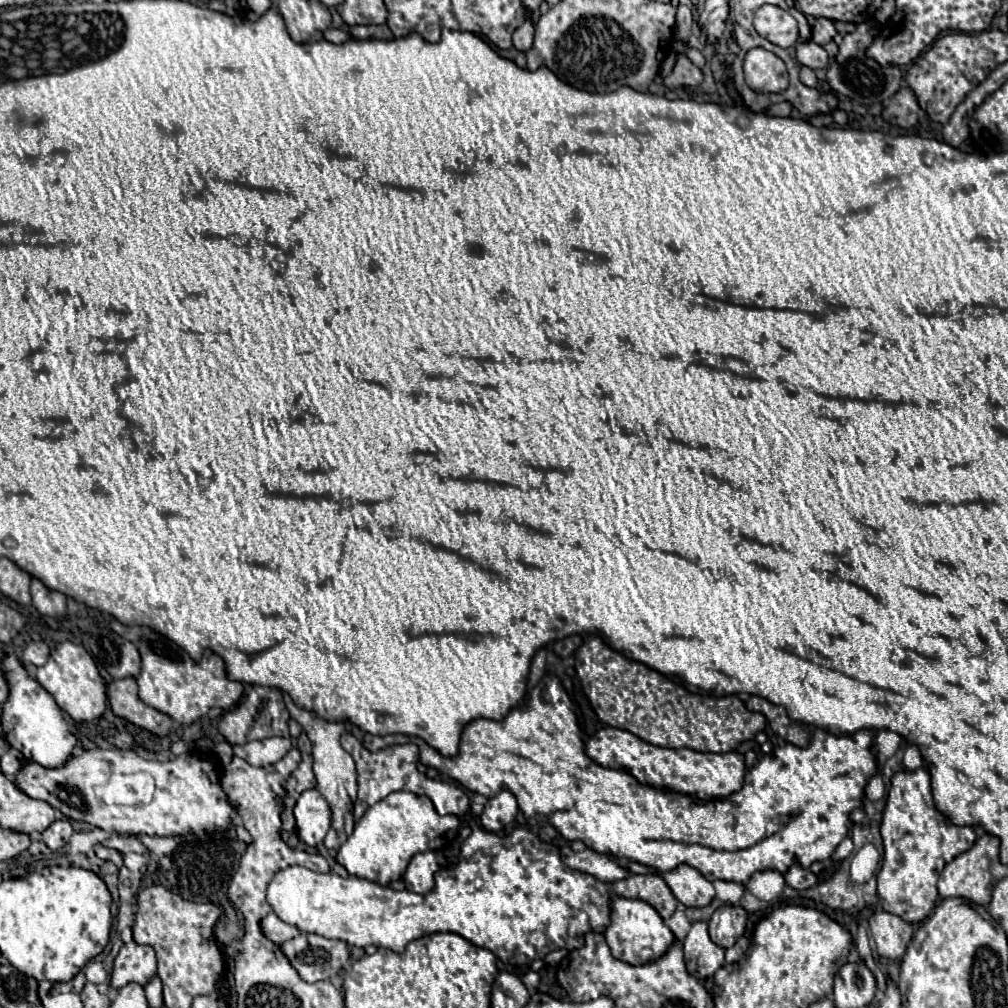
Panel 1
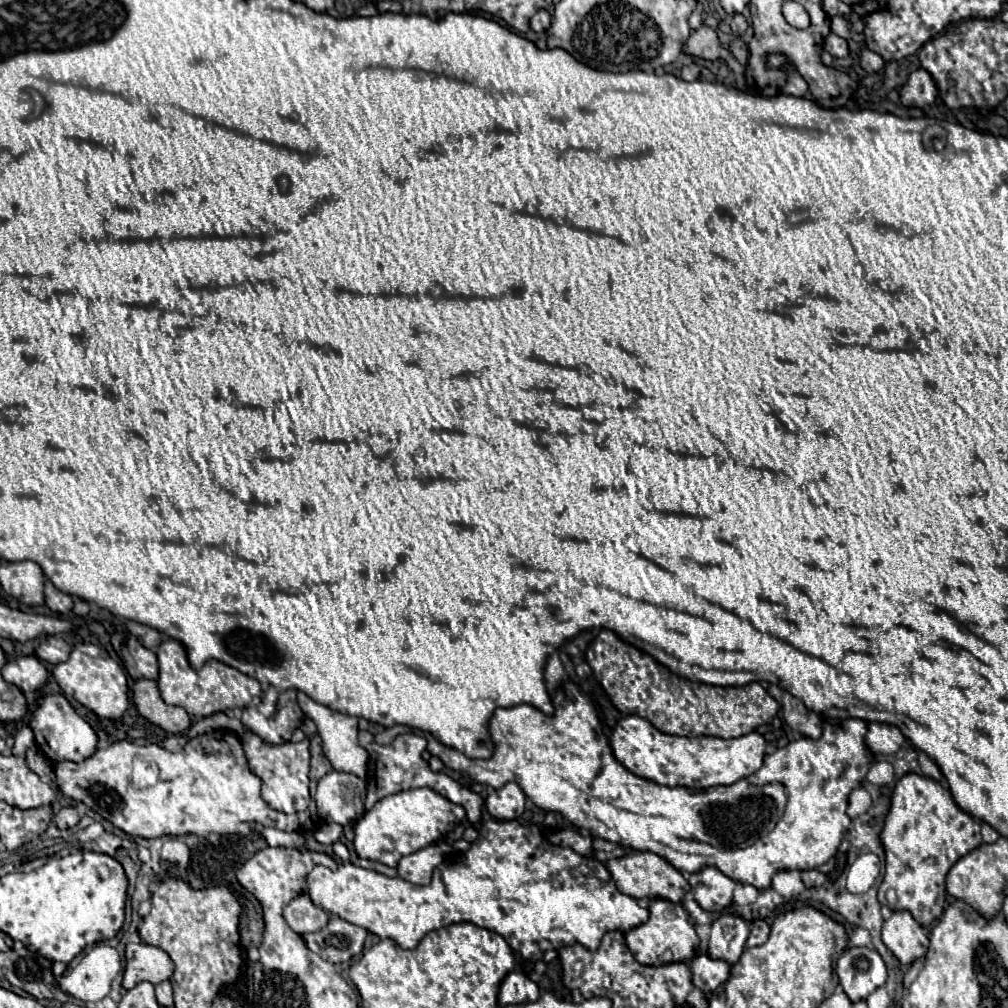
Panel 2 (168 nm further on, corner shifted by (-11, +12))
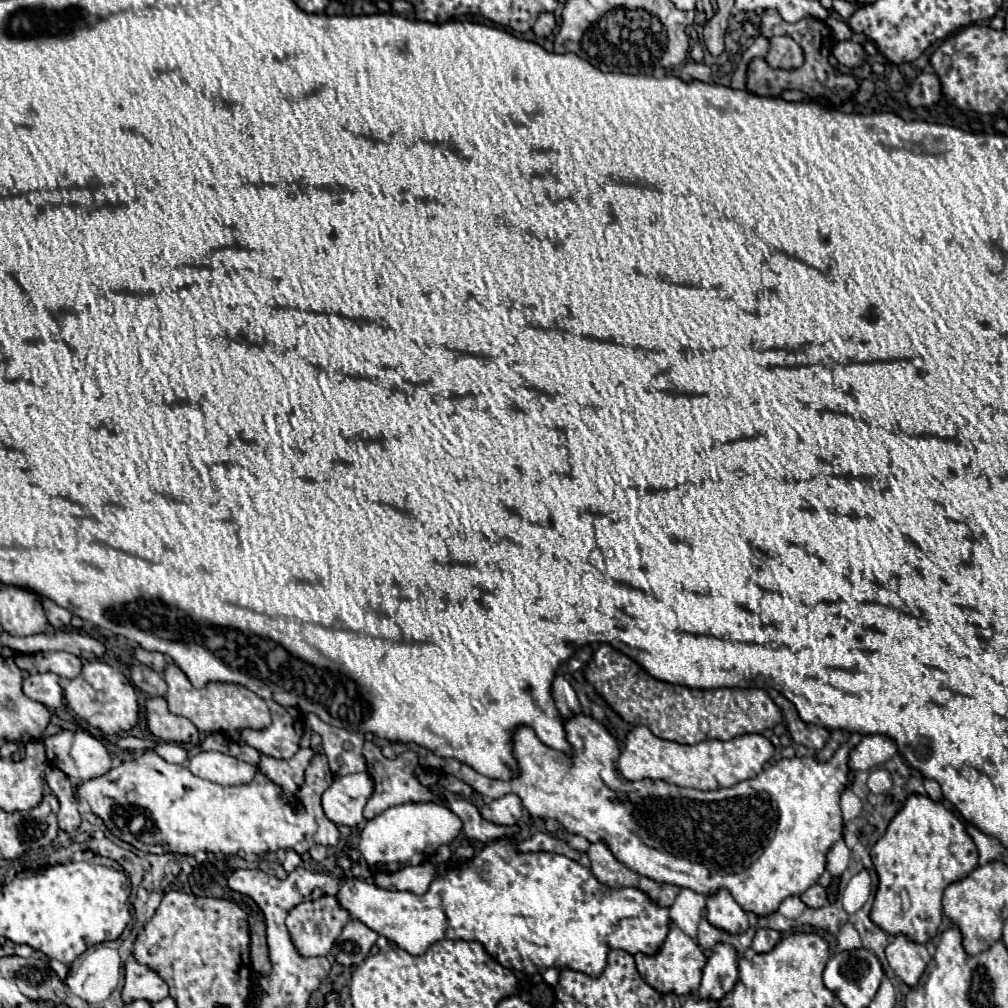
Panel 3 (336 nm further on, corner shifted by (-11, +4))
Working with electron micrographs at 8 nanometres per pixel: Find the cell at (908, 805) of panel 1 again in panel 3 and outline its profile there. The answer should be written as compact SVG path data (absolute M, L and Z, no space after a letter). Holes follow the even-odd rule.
M911 793L885 835L873 845L871 859L879 875L871 919L889 935L903 933L917 943L927 943L937 935L943 919L943 889L967 877L977 867L979 855L967 825L955 813L927 795ZM903 893L909 897L909 905L905 905Z

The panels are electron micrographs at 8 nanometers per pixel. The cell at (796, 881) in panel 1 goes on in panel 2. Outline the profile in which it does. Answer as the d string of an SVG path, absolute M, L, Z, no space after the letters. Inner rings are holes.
M809 869L809 871L801 873L801 879L803 879L805 887L821 887L827 877L819 869Z

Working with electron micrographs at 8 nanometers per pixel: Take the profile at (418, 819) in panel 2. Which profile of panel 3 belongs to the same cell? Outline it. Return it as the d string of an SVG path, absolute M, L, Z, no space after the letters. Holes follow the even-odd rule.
M405 803L367 821L359 837L359 851L373 871L393 873L405 865L419 865L433 857L439 845L451 843L461 831L461 819L437 803Z

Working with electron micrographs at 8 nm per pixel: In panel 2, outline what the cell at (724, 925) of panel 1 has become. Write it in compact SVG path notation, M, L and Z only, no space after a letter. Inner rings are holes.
M727 913L721 915L711 925L711 939L707 947L707 955L719 961L737 963L739 955L745 949L745 941L749 937L749 923L741 917Z

